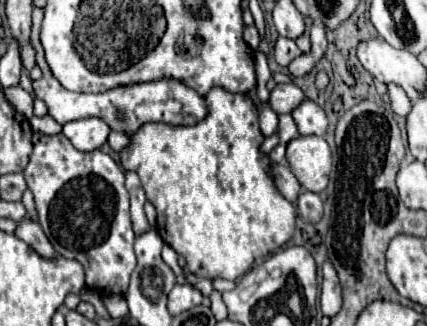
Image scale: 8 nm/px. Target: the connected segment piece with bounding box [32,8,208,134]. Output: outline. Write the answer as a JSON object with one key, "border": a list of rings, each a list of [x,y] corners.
{"border":[[[34,8],[32,14],[32,44],[36,48],[36,62],[42,70],[42,78],[34,82],[34,94],[44,100],[44,104],[48,106],[48,114],[58,122],[58,124],[66,124],[72,120],[80,120],[80,118],[102,118],[112,130],[118,132],[128,132],[134,134],[142,124],[146,122],[164,122],[170,126],[194,126],[200,120],[206,118],[208,108],[204,98],[194,92],[192,88],[184,86],[178,80],[172,78],[164,78],[164,80],[156,80],[156,82],[144,82],[144,84],[132,84],[132,86],[118,86],[112,88],[108,92],[100,92],[100,94],[76,94],[66,90],[50,72],[46,60],[44,60],[44,50],[40,44],[40,24],[42,24],[42,8]]]}

